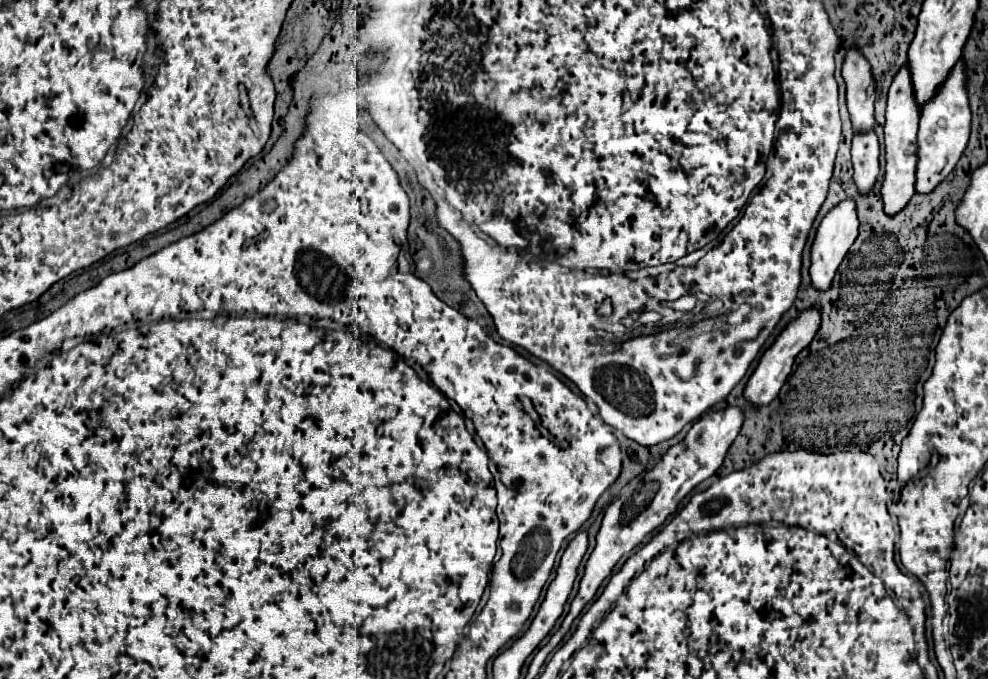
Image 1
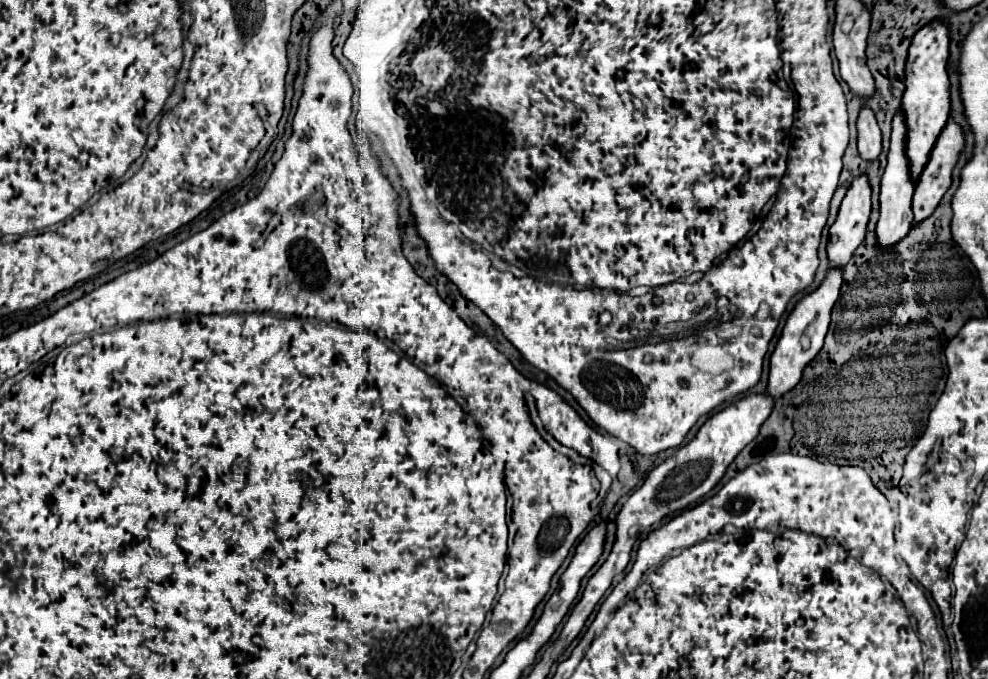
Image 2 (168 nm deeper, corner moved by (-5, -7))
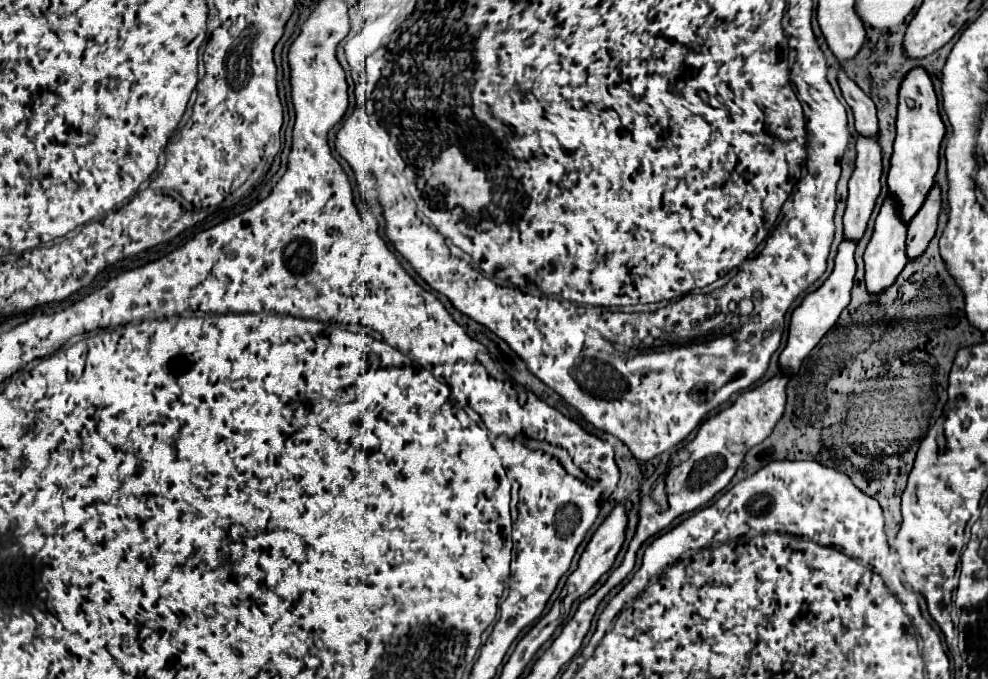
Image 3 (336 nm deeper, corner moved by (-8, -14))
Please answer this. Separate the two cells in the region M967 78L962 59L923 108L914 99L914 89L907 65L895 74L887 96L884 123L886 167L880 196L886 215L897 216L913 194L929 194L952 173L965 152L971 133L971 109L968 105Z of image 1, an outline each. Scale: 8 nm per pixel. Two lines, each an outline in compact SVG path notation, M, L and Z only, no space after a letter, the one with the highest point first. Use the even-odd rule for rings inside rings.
M962 59L952 70L936 95L921 108L917 132L917 155L915 189L918 194L929 194L952 173L965 152L971 133L971 109L968 105L967 78Z
M907 65L900 68L899 72L895 74L892 85L890 85L885 114L884 144L886 144L886 154L884 154L884 158L886 158L886 167L880 188L880 196L885 214L893 217L897 216L901 210L904 210L910 199L912 199L912 195L916 194L917 132L921 109L914 99L914 89L912 89L912 80Z

